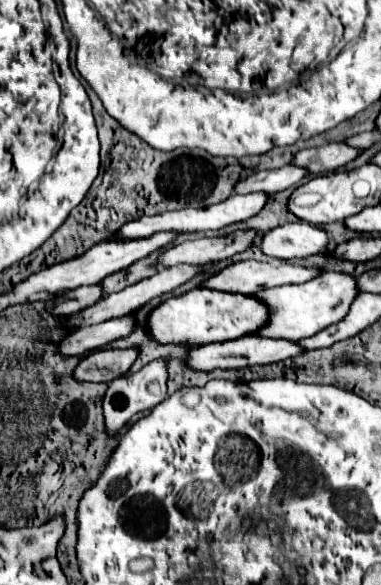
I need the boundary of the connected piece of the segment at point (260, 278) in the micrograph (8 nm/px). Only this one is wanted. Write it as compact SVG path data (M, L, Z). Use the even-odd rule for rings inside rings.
M236 261L218 273L210 275L200 287L226 291L226 293L242 293L252 295L262 287L278 287L284 283L304 283L306 279L314 279L318 269L306 269L302 265L290 263L260 263L260 261Z

